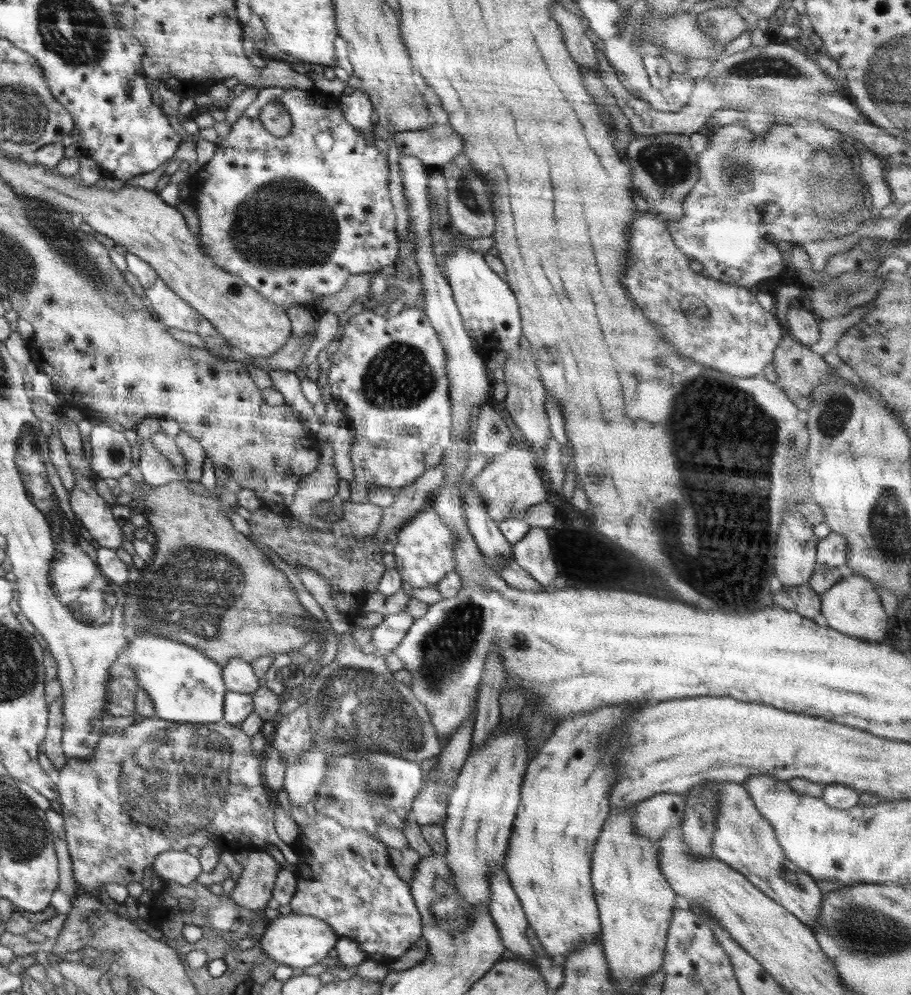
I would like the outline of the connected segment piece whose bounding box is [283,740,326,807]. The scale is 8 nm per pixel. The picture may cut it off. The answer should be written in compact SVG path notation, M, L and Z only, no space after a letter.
M316 740L313 747L301 755L297 763L285 771L283 788L291 805L304 807L319 791L326 775L326 766L320 766L320 748L316 748Z

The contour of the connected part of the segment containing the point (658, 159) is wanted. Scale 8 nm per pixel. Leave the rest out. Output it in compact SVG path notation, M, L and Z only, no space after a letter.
M660 133L639 136L628 145L626 158L632 167L634 188L646 199L650 210L661 214L666 220L680 220L684 216L682 204L701 179L698 156L692 150L689 136Z

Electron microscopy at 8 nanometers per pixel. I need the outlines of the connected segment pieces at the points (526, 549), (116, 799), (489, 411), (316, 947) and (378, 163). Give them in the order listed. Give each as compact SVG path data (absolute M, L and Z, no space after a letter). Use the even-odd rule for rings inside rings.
M531 527L522 540L512 544L513 560L542 586L555 583L558 569L550 549L547 529Z
M156 716L150 718L140 718L127 728L114 728L108 731L100 740L96 748L96 754L90 760L69 759L66 767L60 770L57 789L60 793L59 801L62 804L62 816L65 826L65 837L67 849L71 858L72 872L79 890L99 896L99 886L114 882L124 885L141 882L144 868L150 866L155 858L162 852L186 851L186 848L202 848L203 845L214 842L222 852L233 853L239 850L266 850L268 846L276 846L284 855L287 862L295 864L298 855L283 840L280 840L275 829L275 811L270 792L264 783L262 772L262 755L254 753L251 736L246 734L236 725L227 723L224 719L210 724L180 724L171 720L164 720Z
M489 403L480 407L477 417L474 451L489 457L502 454L513 438L505 420Z
M291 913L270 921L259 944L276 963L292 968L308 969L314 964L319 964L320 960L324 960L338 939L339 936L324 919Z
M270 87L258 91L254 102L242 113L242 116L232 124L230 132L226 136L215 138L216 154L210 162L204 164L203 169L192 175L188 182L190 198L194 200L192 206L197 209L200 217L199 243L203 251L220 268L234 275L240 276L246 285L260 293L262 297L277 304L285 311L297 304L302 304L306 309L318 306L317 298L336 294L344 288L348 278L354 274L380 272L381 268L396 262L399 254L398 238L395 231L395 214L388 191L389 164L387 156L380 154L376 145L371 140L364 140L365 136L355 129L345 118L337 100L326 96L315 88L299 89L296 87ZM273 100L282 103L290 113L293 127L283 137L270 134L259 119L262 107Z

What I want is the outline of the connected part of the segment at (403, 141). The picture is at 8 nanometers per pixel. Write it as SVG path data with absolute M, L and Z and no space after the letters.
M431 124L426 129L396 132L392 139L400 154L416 156L430 167L441 167L462 154L462 138L450 126Z

